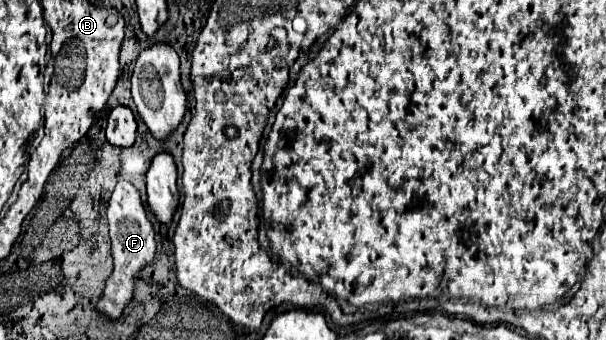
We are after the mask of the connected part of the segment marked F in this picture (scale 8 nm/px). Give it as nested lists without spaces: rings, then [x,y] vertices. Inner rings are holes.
[[[125,179],[117,181],[117,187],[111,195],[109,209],[107,209],[107,219],[109,219],[109,237],[111,237],[111,251],[115,259],[115,269],[111,277],[105,283],[105,291],[97,307],[111,317],[119,317],[127,305],[127,301],[133,295],[133,277],[143,269],[147,263],[153,261],[155,257],[155,231],[153,223],[147,217],[147,211],[141,201],[141,193],[137,187]]]

